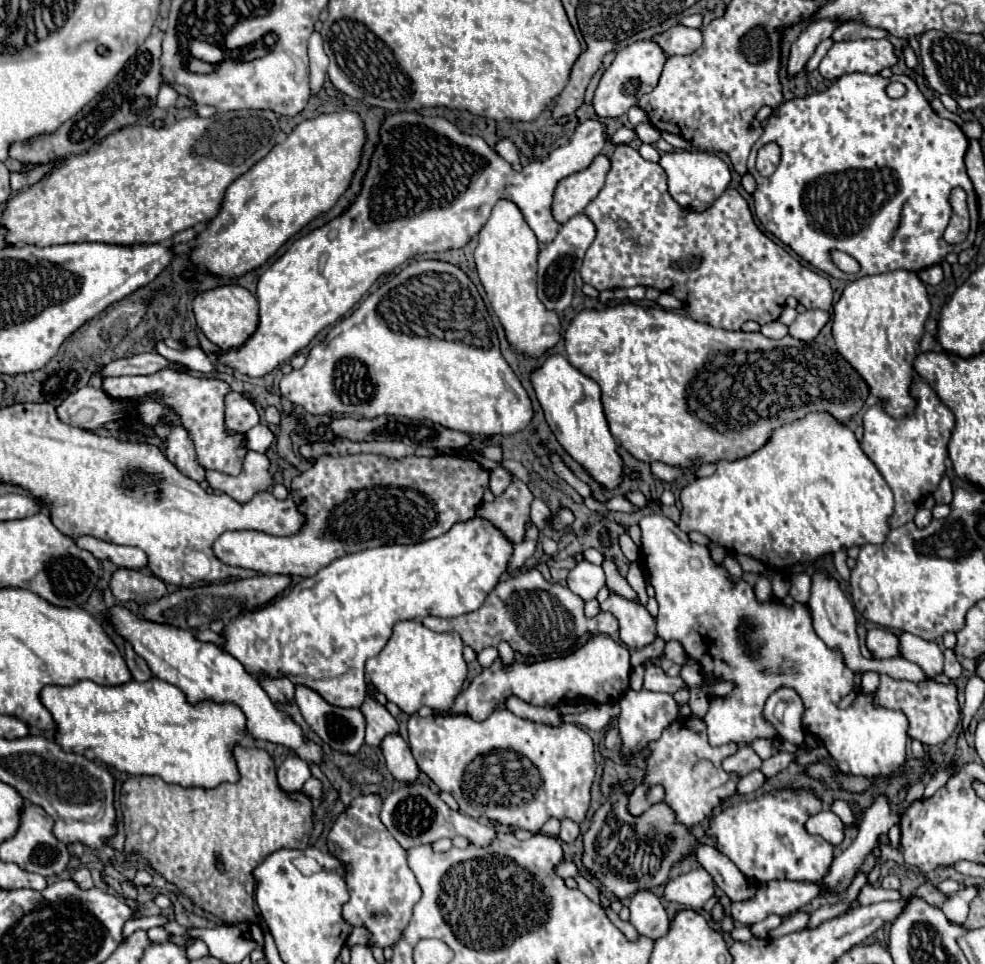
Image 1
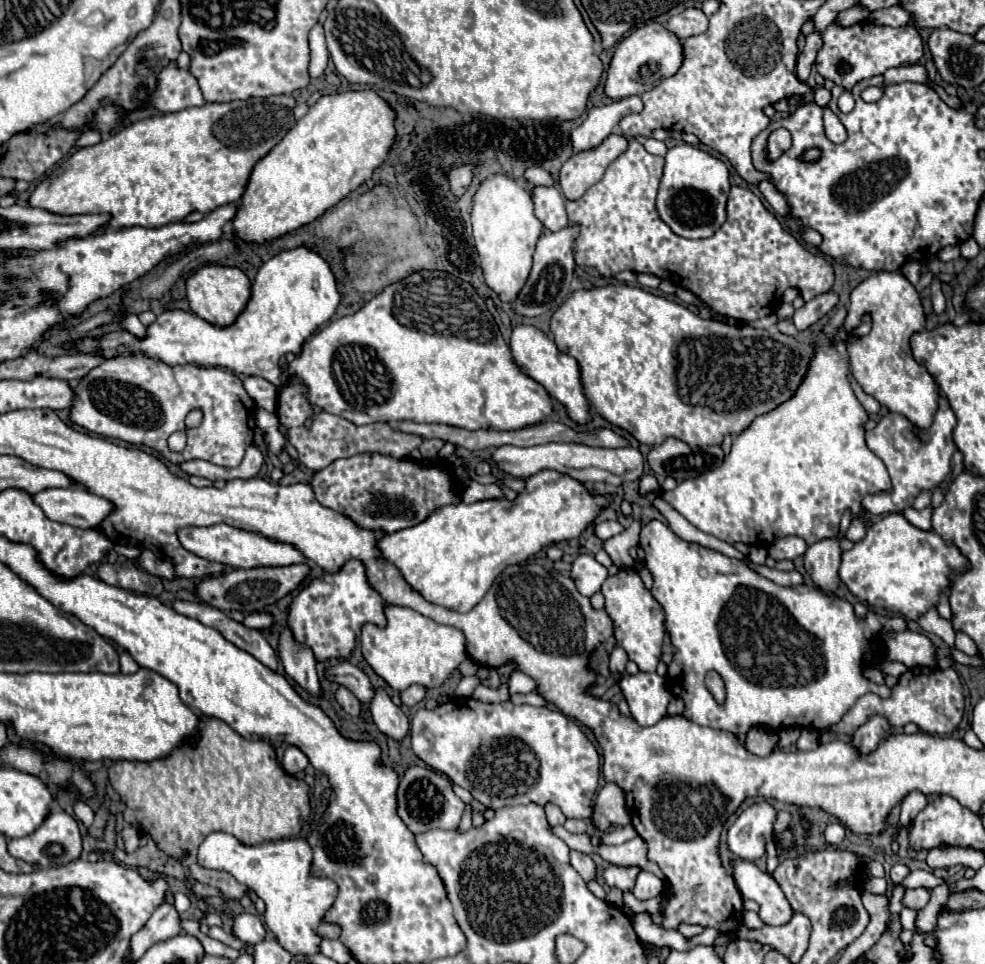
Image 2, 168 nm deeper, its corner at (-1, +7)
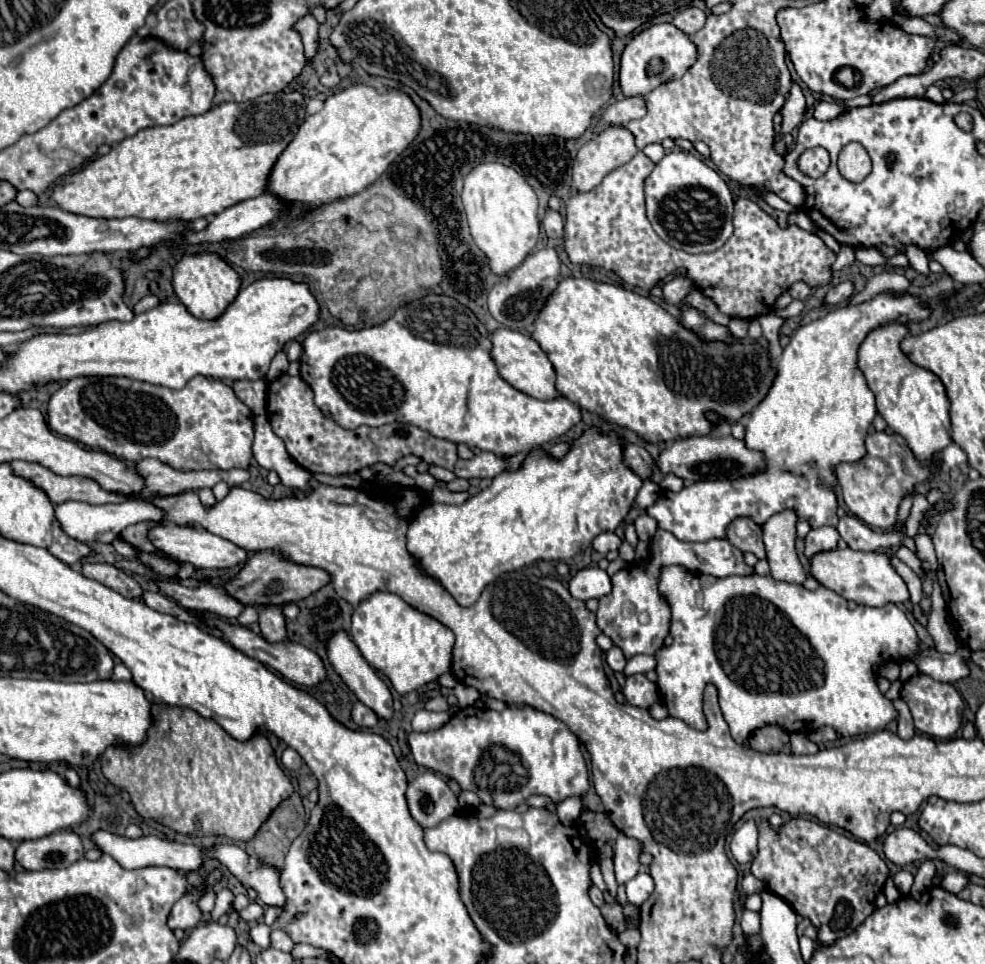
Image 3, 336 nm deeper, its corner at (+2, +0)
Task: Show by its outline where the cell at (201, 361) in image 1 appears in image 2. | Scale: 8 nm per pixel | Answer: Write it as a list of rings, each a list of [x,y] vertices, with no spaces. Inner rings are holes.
[[[128,315],[124,321],[120,321],[120,325],[124,329],[128,329],[132,335],[136,337],[146,337],[146,325],[140,323],[140,319],[136,315]]]

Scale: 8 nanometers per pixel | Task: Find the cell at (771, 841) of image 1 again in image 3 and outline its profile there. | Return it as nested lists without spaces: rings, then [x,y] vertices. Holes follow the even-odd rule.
[[[747,820],[731,838],[731,854],[739,864],[751,862],[751,856],[757,854],[757,824],[755,820]]]

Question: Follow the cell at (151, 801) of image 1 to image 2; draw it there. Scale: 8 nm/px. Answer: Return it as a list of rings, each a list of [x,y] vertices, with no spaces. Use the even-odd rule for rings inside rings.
[[[220,719],[200,721],[200,741],[196,747],[186,743],[176,751],[172,751],[168,759],[156,759],[150,763],[116,761],[110,767],[108,777],[110,777],[110,785],[116,789],[116,793],[122,797],[126,805],[124,819],[130,825],[142,827],[162,853],[180,861],[190,871],[192,879],[220,889],[228,899],[242,899],[248,887],[238,883],[232,875],[224,875],[214,869],[206,869],[198,865],[196,851],[200,843],[214,831],[230,833],[242,845],[258,845],[266,841],[296,837],[310,815],[310,797],[308,797],[310,787],[304,781],[292,775],[286,775],[280,769],[276,751],[270,747],[270,743],[244,739]]]

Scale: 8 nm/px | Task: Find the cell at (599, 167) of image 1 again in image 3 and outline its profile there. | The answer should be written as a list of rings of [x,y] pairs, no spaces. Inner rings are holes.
[[[607,126],[601,134],[581,146],[573,164],[573,188],[589,192],[615,168],[637,154],[635,136],[625,126]]]

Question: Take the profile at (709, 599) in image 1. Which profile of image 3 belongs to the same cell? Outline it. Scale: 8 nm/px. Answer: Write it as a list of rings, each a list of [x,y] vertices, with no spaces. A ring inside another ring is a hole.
[[[667,566],[661,572],[661,582],[659,582],[659,590],[661,594],[667,598],[669,606],[671,606],[671,636],[673,636],[673,644],[671,646],[661,646],[655,652],[655,672],[657,672],[657,686],[659,686],[659,694],[663,704],[669,710],[669,716],[677,716],[683,722],[687,722],[693,728],[705,730],[705,716],[703,716],[703,690],[707,684],[715,684],[719,698],[721,698],[721,712],[725,716],[725,722],[729,724],[731,736],[735,742],[745,744],[749,740],[749,736],[767,724],[777,724],[781,728],[785,728],[787,732],[813,732],[821,726],[831,726],[835,728],[835,732],[841,738],[853,738],[855,734],[867,734],[867,732],[875,732],[875,730],[883,730],[887,728],[895,718],[897,718],[897,710],[893,708],[893,702],[889,698],[885,698],[879,688],[877,688],[877,670],[883,662],[905,662],[907,658],[913,658],[913,654],[917,654],[919,650],[919,638],[917,632],[913,628],[913,624],[909,622],[909,618],[905,616],[905,612],[895,606],[895,604],[885,604],[881,608],[871,608],[865,604],[859,604],[857,608],[849,610],[847,608],[847,600],[839,594],[835,594],[833,590],[819,586],[815,592],[805,590],[799,584],[789,584],[789,582],[777,582],[771,576],[759,576],[759,574],[751,574],[751,576],[729,576],[729,578],[713,578],[713,576],[703,576],[703,574],[689,574],[685,568],[681,566]]]

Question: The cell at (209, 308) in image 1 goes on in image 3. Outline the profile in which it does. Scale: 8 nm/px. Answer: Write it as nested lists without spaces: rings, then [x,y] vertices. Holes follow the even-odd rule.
[[[185,254],[173,266],[173,290],[179,300],[187,306],[187,310],[197,318],[217,318],[217,314],[223,314],[225,306],[229,306],[239,294],[239,288],[241,280],[237,272],[219,254]]]

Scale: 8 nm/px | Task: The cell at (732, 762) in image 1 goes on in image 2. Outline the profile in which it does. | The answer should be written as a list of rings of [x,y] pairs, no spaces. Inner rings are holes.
[[[754,727],[752,731],[748,731],[744,747],[758,757],[768,757],[774,751],[776,741],[778,741],[776,731],[768,731],[764,727]]]

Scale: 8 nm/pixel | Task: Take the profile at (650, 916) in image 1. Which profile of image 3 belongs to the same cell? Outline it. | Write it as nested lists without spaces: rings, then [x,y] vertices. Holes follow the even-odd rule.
[[[639,872],[635,878],[631,878],[627,884],[627,900],[629,902],[633,902],[633,904],[643,904],[649,896],[651,896],[651,892],[653,892],[653,888],[655,888],[655,884],[653,884],[653,878],[651,878],[651,874],[647,874],[647,872]]]

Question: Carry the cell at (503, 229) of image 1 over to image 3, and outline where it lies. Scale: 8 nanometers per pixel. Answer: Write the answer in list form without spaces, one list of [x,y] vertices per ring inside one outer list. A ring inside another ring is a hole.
[[[483,162],[465,176],[461,198],[475,244],[489,258],[489,266],[493,266],[495,274],[509,274],[537,244],[537,194],[515,168],[501,162]]]

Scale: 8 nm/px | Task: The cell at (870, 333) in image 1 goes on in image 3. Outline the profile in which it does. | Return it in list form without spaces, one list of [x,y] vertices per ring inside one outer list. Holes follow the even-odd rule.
[[[885,324],[867,334],[859,348],[859,368],[875,394],[877,414],[885,418],[889,428],[903,436],[915,458],[927,466],[933,466],[933,456],[943,452],[949,444],[949,398],[943,382],[929,370],[913,364],[899,348],[899,342],[907,336],[907,326]]]

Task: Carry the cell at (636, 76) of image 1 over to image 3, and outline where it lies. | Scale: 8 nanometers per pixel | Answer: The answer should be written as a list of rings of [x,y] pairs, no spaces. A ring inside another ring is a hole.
[[[657,24],[639,32],[623,50],[619,84],[625,96],[645,96],[657,86],[681,78],[697,60],[697,46],[693,40],[673,24]]]

